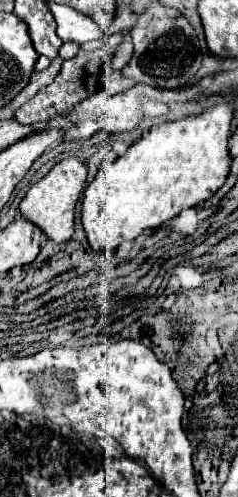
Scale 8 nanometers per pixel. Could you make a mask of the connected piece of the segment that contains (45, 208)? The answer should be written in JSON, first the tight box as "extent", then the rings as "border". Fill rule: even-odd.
{"extent":[20,157,88,243],"border":[[[66,157],[60,163],[56,163],[38,183],[34,183],[28,193],[24,195],[20,203],[20,215],[44,229],[48,239],[56,243],[64,243],[74,233],[74,213],[76,203],[82,197],[82,191],[86,189],[86,177],[88,177],[88,165],[86,161],[78,157]]]}

